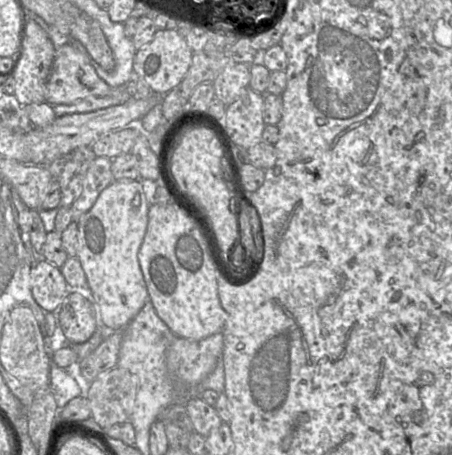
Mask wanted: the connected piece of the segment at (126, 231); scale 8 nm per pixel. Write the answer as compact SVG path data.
M114 180L76 223L76 257L85 272L101 322L113 330L126 328L149 301L138 260L138 252L147 229L149 207L141 180Z

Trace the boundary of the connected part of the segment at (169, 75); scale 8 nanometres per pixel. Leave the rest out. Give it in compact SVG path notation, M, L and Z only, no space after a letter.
M158 30L147 45L136 51L133 70L155 94L165 95L181 83L191 66L192 56L193 51L176 30Z

